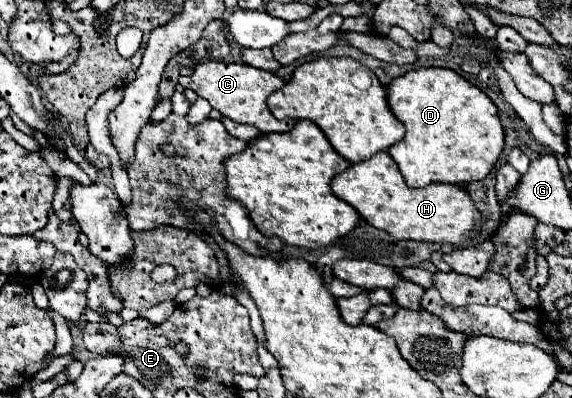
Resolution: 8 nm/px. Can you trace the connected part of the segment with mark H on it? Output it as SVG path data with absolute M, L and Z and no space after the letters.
M378 152L334 176L332 190L338 198L354 206L368 224L386 230L396 240L462 244L480 234L482 216L478 216L474 200L470 200L470 194L462 186L430 184L426 188L410 188L388 152Z

